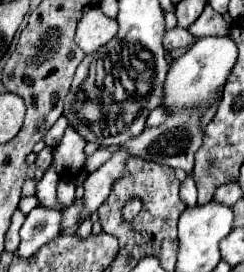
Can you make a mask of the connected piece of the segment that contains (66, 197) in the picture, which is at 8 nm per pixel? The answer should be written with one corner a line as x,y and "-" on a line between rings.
61,180
57,186
57,202
67,210
75,200
75,184
69,180

